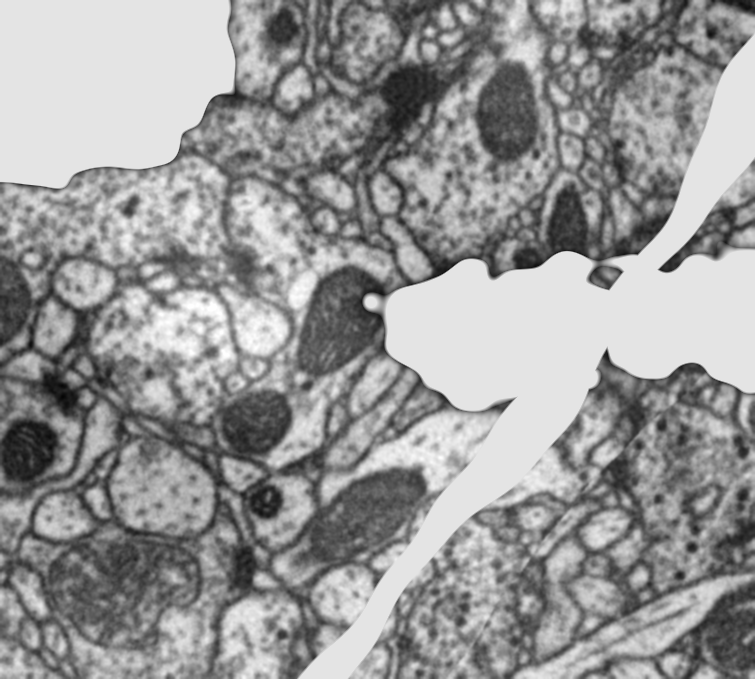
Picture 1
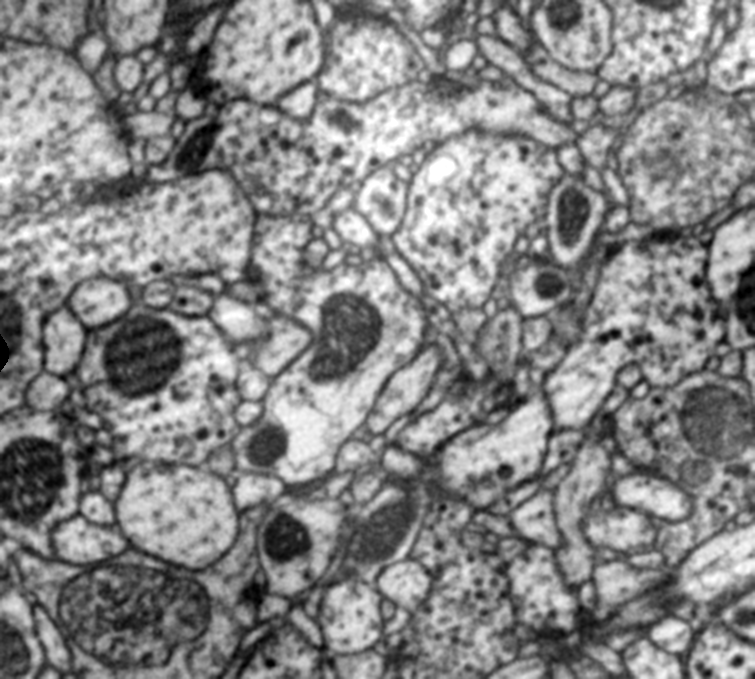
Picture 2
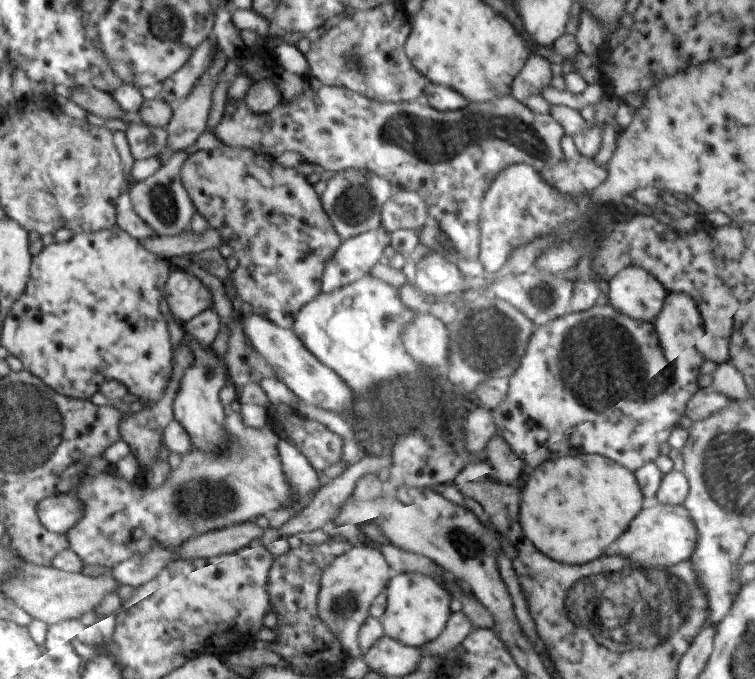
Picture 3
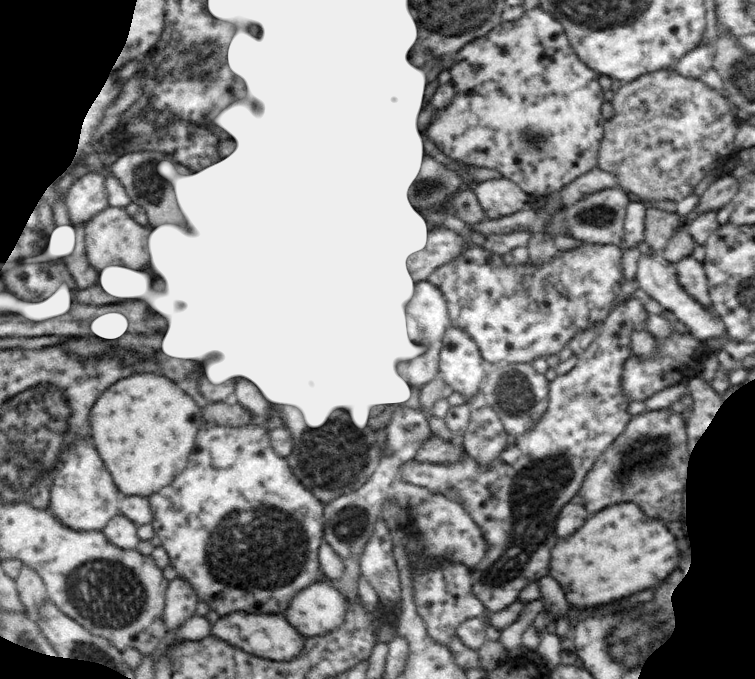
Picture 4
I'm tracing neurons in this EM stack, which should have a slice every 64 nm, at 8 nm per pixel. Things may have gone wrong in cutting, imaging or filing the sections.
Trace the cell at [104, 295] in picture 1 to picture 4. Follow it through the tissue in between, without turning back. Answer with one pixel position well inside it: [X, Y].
[319, 608]

